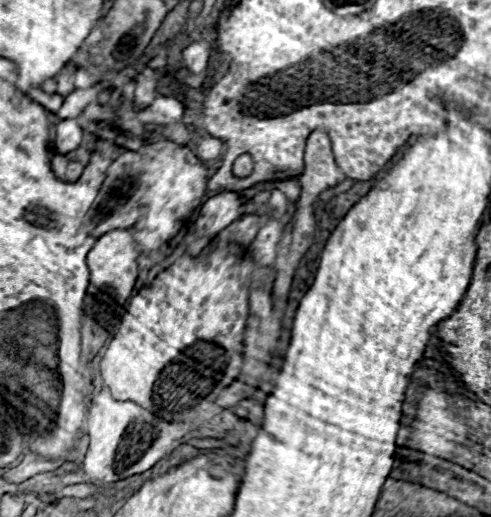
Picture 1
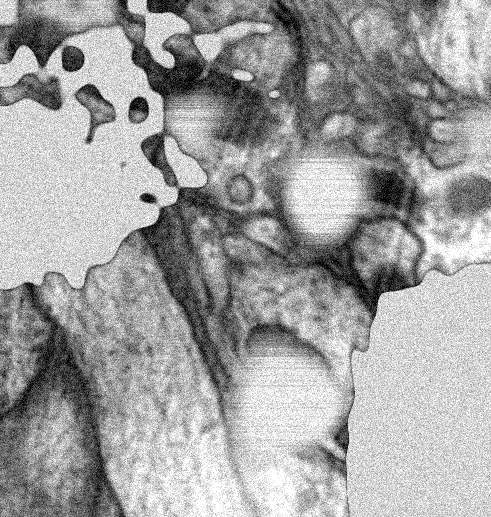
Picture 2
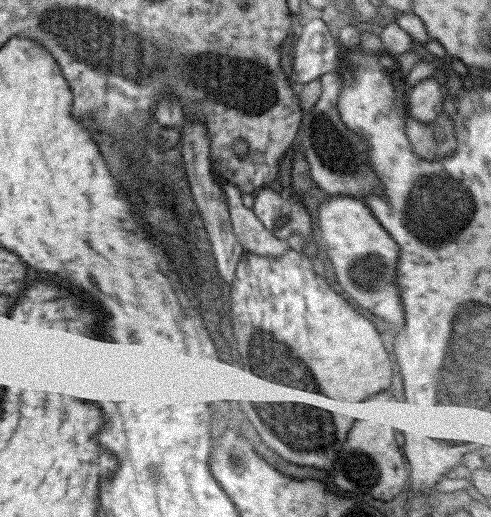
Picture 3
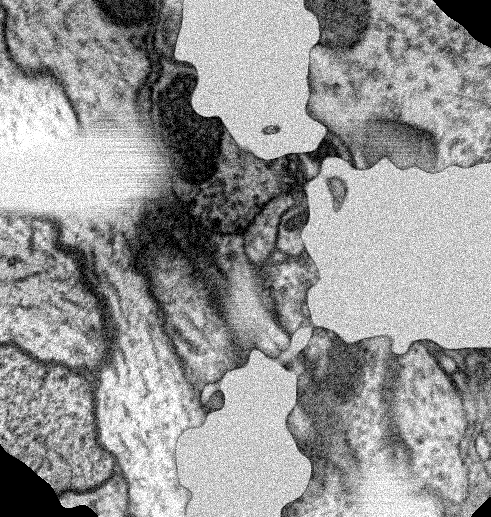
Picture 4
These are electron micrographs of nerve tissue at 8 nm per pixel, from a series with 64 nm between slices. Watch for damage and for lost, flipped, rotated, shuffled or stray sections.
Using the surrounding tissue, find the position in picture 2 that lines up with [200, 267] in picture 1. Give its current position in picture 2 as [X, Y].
[276, 265]

